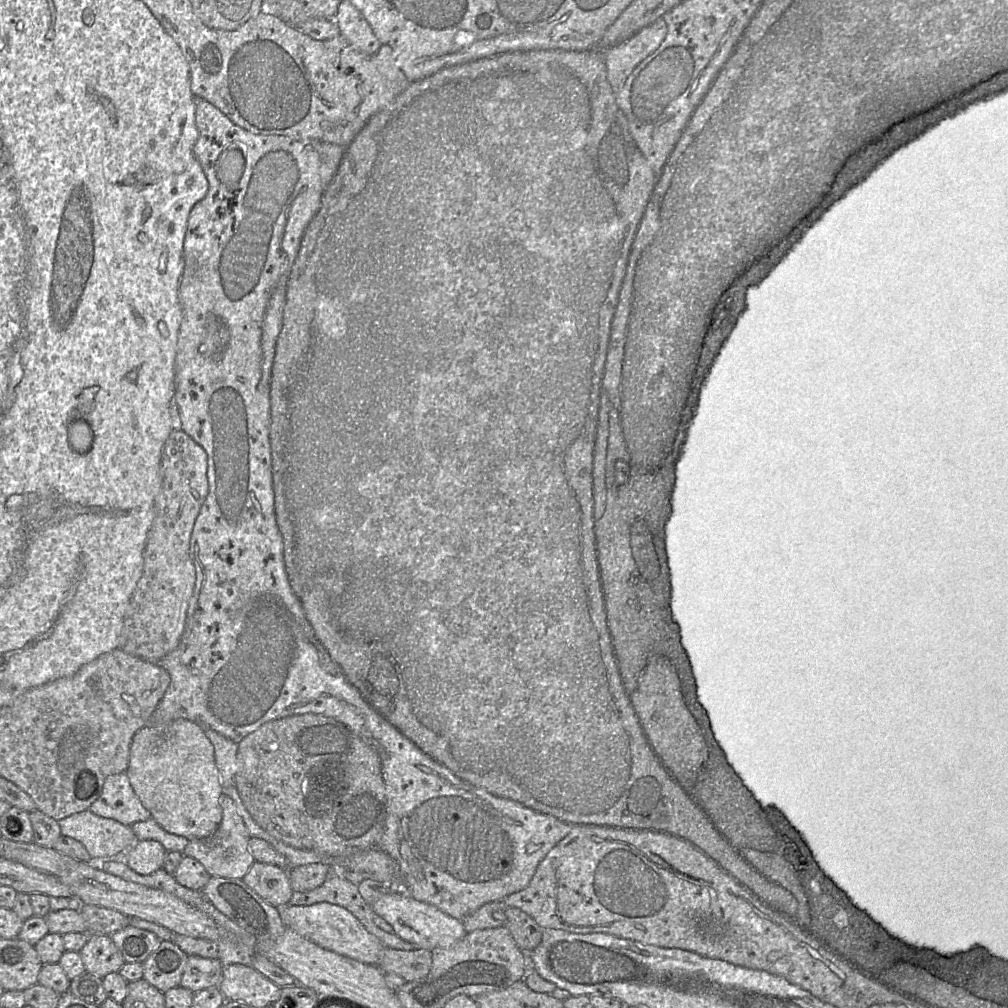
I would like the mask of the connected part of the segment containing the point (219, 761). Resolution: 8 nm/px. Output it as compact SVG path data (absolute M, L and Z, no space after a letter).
M203 727L206 736L214 748L215 763L224 793L225 788L235 785L238 743L210 728Z

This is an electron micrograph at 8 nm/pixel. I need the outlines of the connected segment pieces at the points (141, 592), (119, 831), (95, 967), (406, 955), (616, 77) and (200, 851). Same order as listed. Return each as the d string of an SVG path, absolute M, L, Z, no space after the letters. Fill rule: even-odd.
M175 429L164 444L162 486L154 501L154 518L143 552L143 573L131 597L118 649L158 664L178 645L185 630L196 570L190 541L196 519L208 494L207 455L186 432Z
M89 810L72 814L61 819L59 826L61 835L79 841L88 851L93 862L122 857L138 840L129 825L95 815Z
M89 934L79 951L85 970L99 978L118 972L125 961L110 935Z
M385 947L377 966L384 973L396 974L407 982L425 978L432 967L432 953L427 949L410 951Z
M659 18L627 41L604 51L607 78L614 93L621 90L637 65L658 49L666 34L667 25Z
M221 796L222 820L216 831L206 838L190 840L183 854L199 861L211 877L243 879L255 862L249 850L251 835L230 796Z

